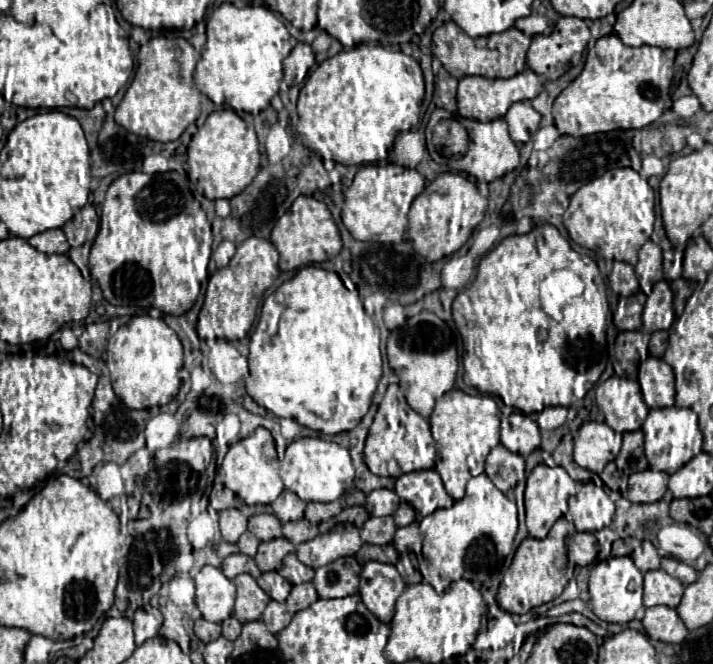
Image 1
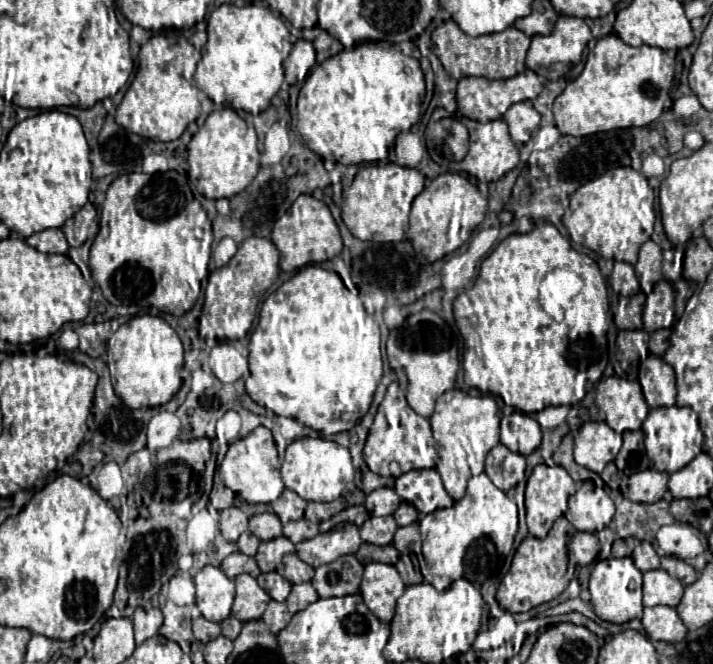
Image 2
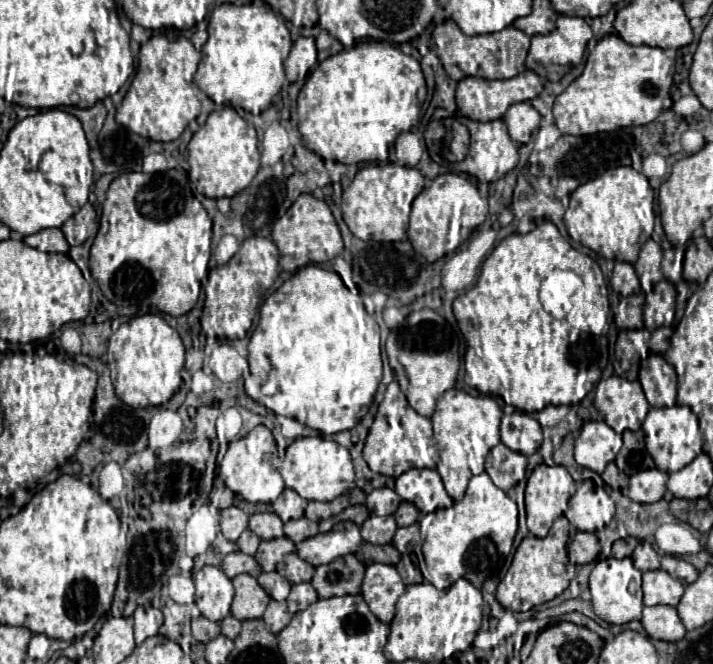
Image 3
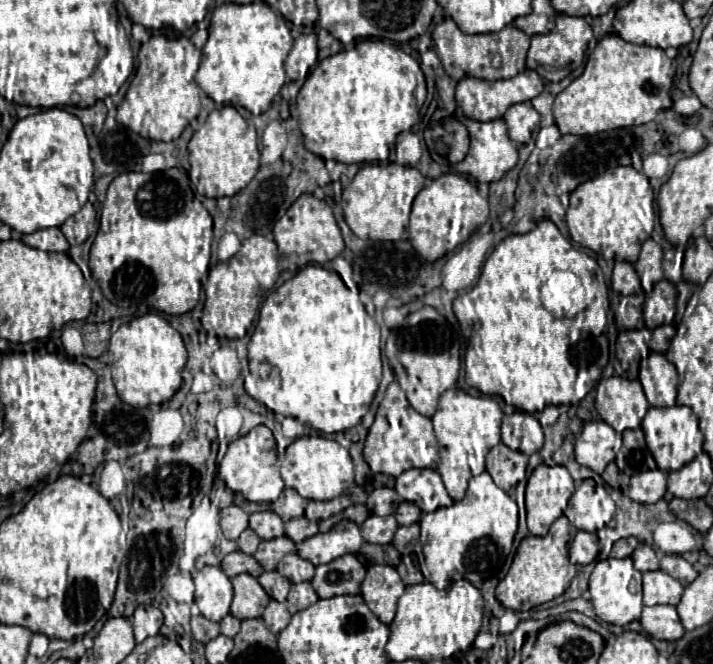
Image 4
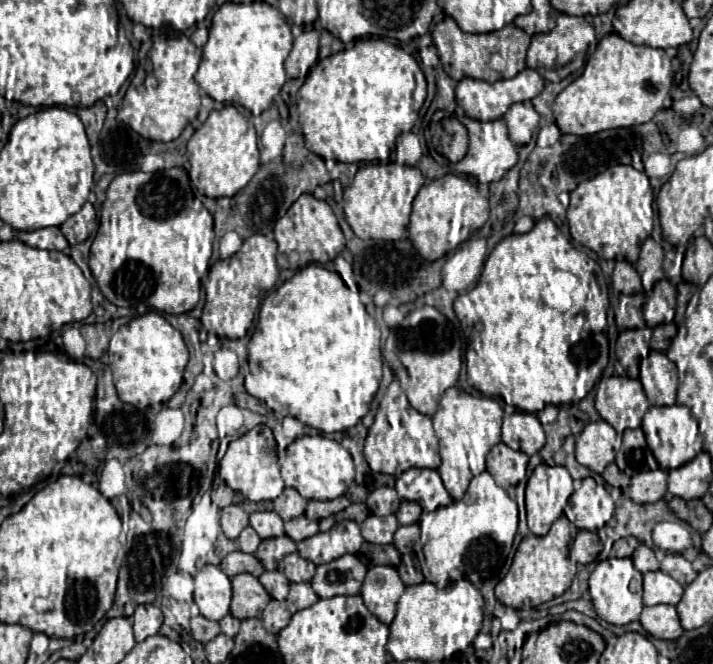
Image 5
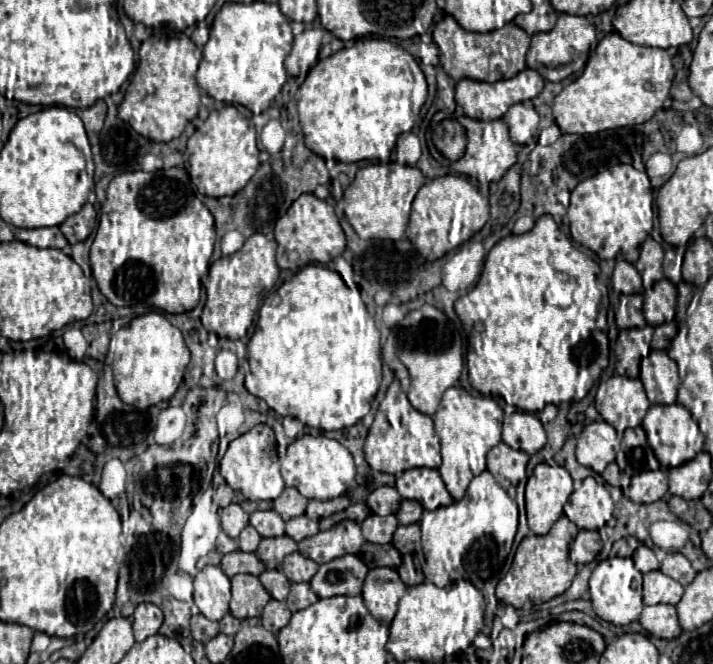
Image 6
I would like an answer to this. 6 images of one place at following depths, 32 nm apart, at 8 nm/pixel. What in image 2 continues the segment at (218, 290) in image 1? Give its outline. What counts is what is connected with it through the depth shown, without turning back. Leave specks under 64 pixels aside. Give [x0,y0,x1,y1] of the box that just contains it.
[199,236,278,340]

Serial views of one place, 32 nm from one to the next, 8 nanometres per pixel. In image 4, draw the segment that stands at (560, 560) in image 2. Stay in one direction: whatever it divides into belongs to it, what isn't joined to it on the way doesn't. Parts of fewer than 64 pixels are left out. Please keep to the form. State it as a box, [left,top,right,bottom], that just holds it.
[496,516,574,610]

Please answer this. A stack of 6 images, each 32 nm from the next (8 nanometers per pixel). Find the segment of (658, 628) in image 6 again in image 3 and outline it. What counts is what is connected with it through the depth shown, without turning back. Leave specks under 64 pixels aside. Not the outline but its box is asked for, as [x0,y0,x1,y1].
[640,606,686,642]

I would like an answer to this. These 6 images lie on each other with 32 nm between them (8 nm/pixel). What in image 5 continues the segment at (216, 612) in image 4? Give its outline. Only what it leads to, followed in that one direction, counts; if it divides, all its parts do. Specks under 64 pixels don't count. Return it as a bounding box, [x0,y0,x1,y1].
[194,566,230,620]

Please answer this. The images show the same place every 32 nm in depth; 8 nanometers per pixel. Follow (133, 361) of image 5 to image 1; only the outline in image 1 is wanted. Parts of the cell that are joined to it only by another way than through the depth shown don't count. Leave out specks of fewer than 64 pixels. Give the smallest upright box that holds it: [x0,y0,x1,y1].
[104,316,182,408]

